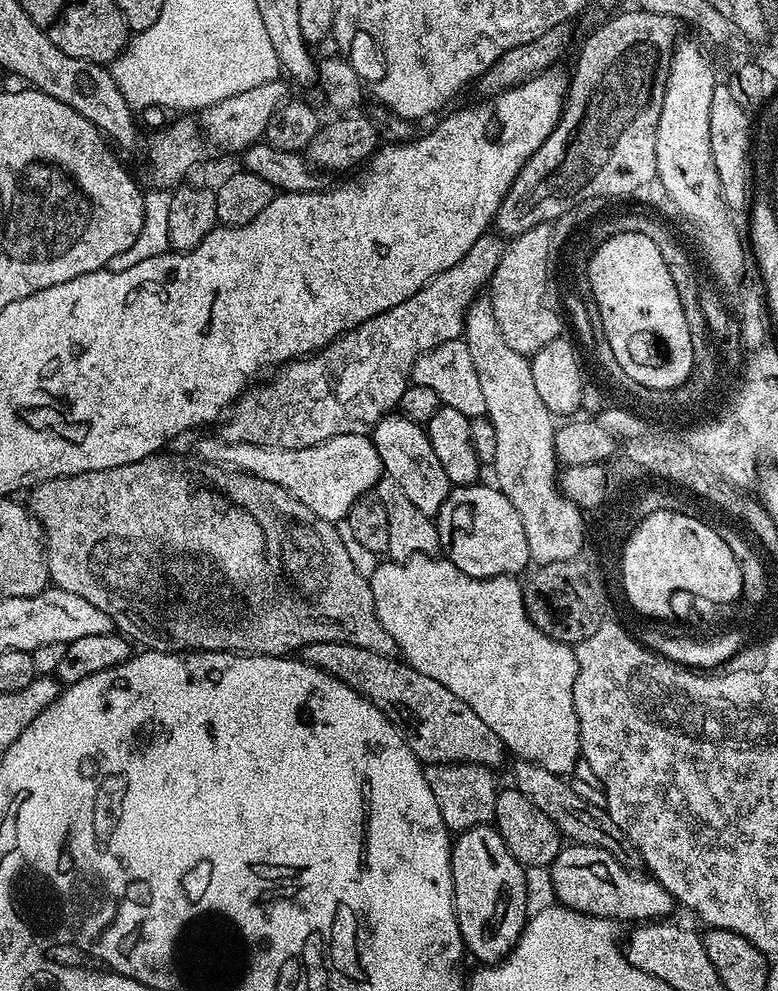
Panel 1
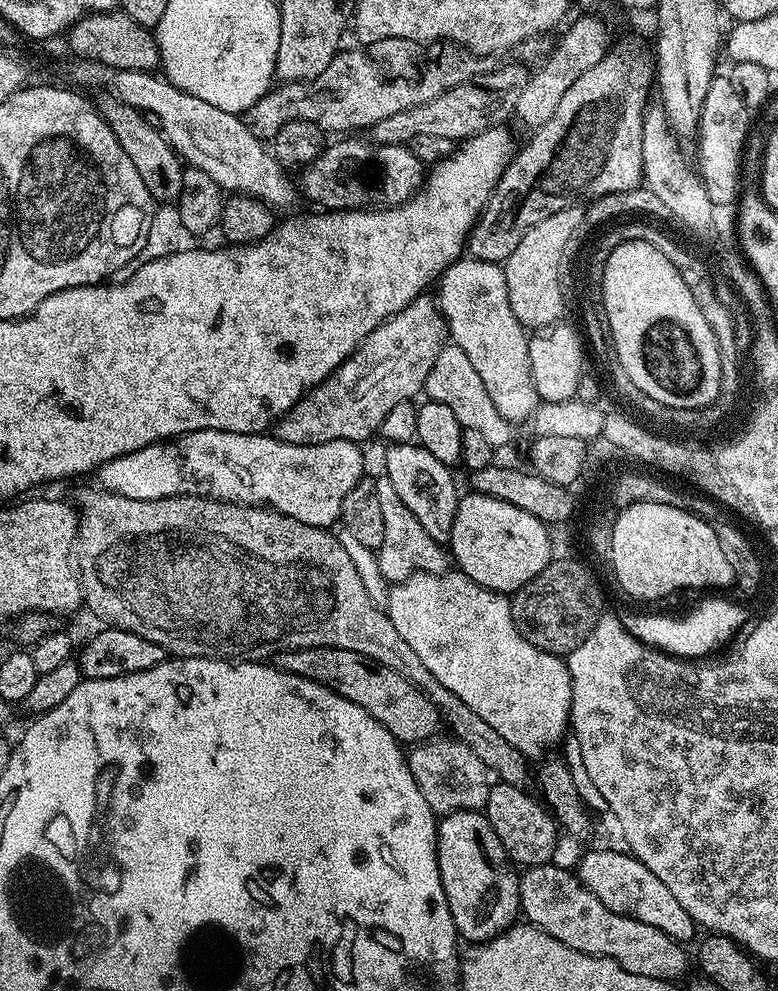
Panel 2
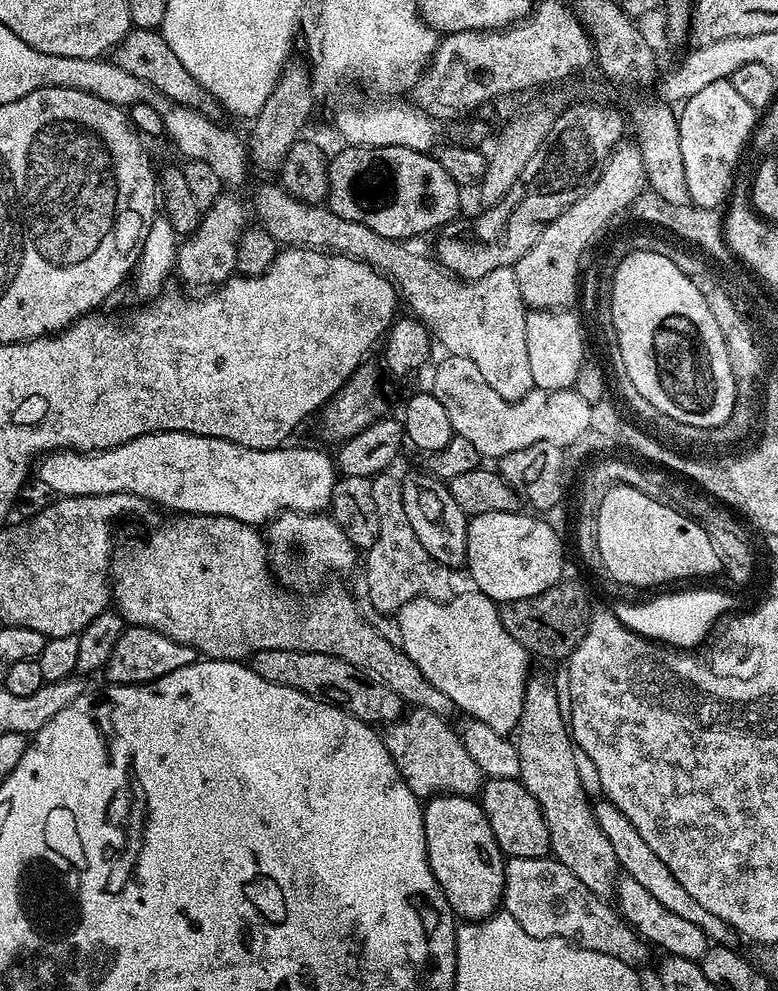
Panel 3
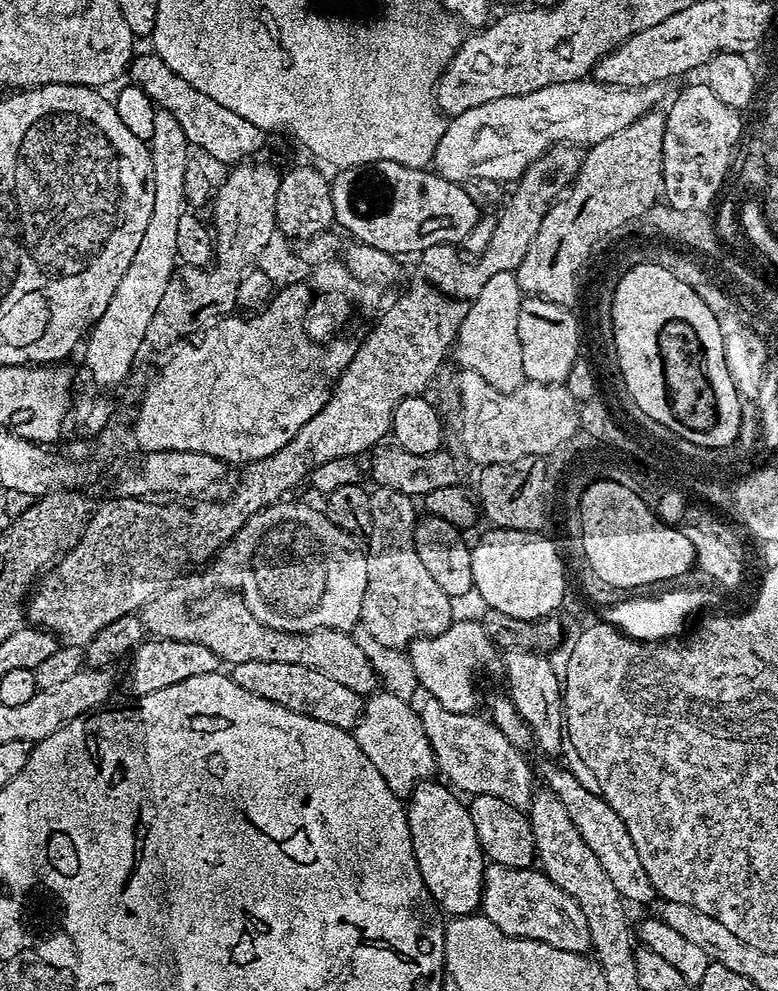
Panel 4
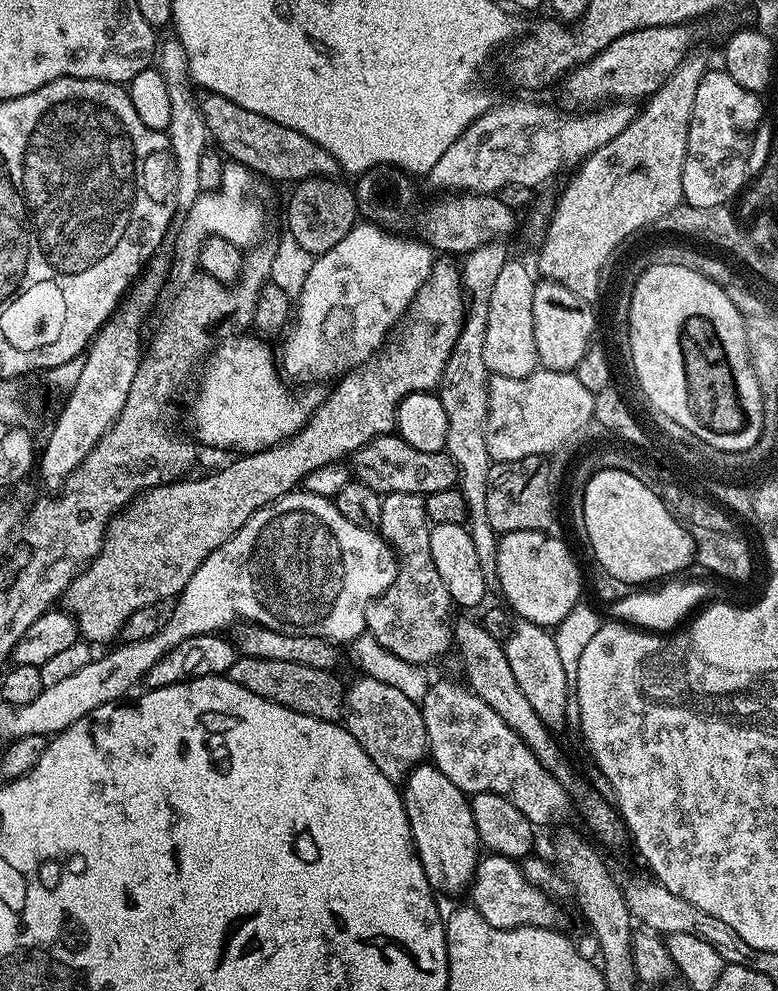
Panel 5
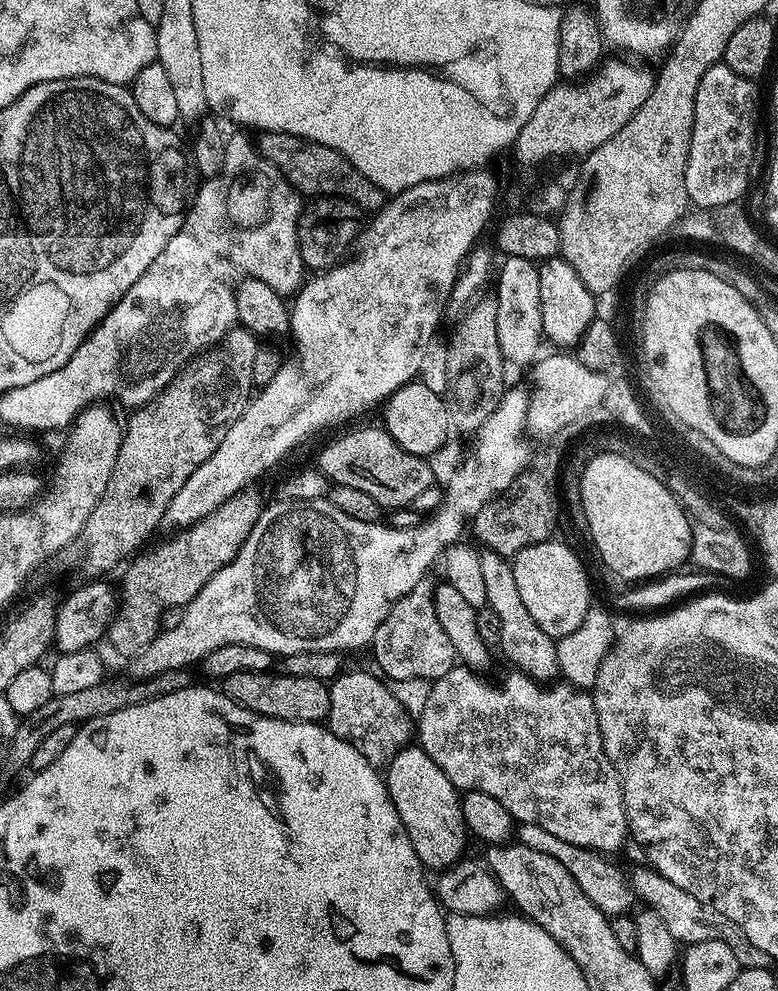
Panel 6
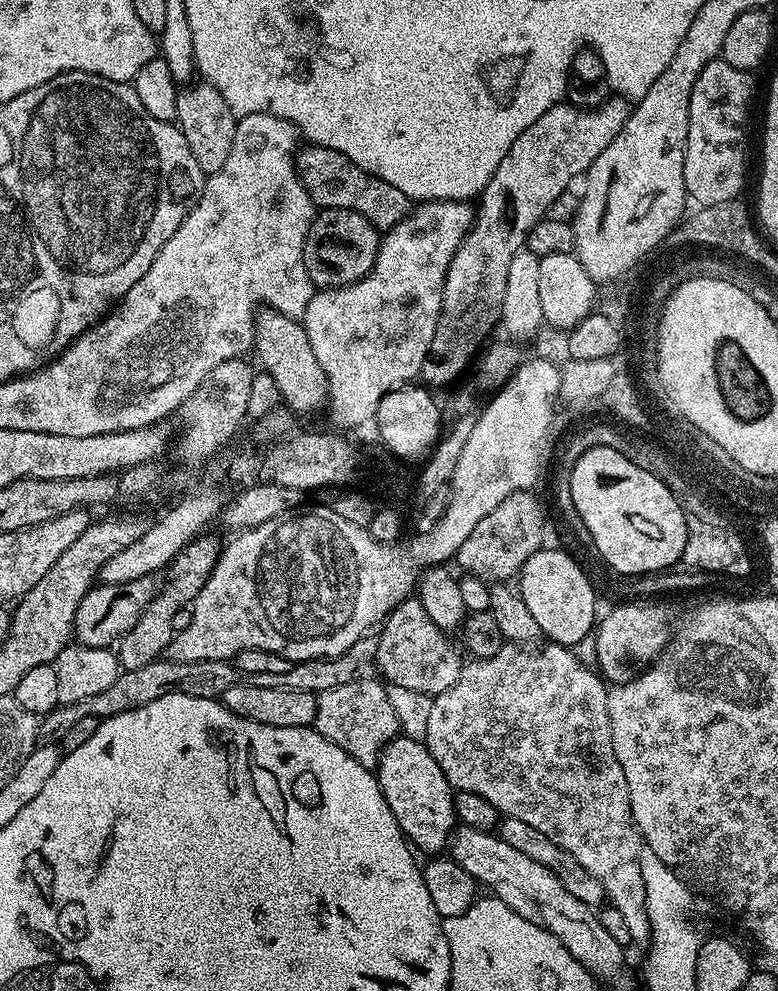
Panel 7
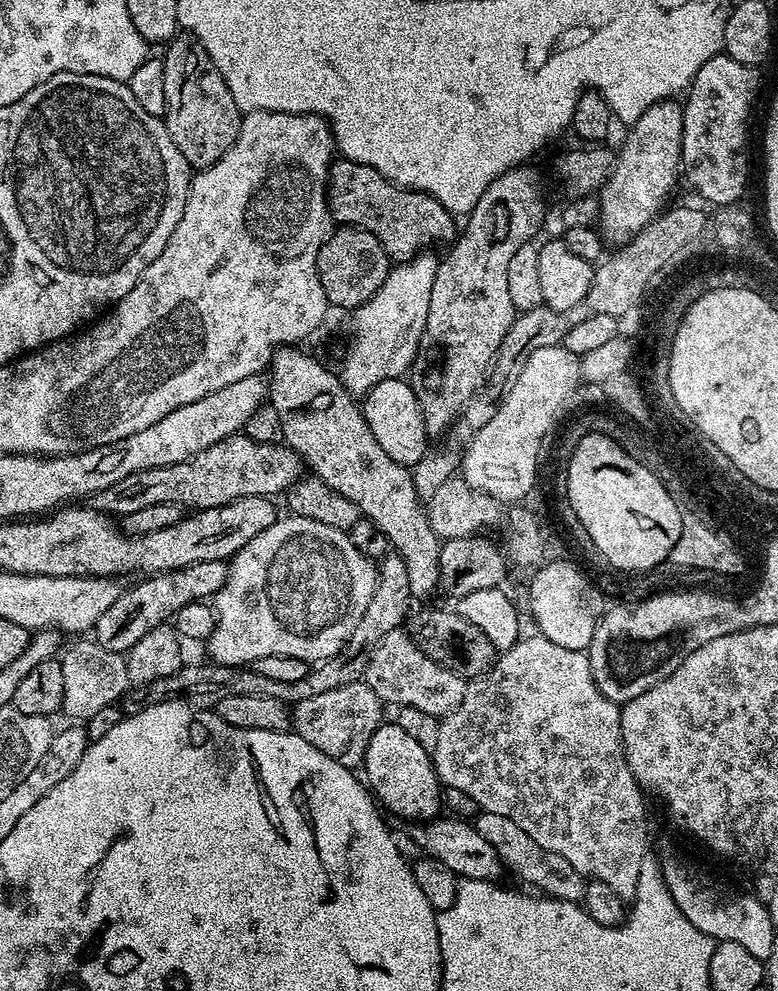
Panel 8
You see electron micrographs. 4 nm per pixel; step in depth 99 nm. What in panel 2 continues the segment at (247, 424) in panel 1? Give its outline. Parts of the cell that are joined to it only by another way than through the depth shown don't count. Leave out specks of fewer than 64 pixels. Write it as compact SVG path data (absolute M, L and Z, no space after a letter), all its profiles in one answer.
M425 294L418 297L417 300L411 300L404 309L396 316L389 316L379 324L369 336L353 350L352 355L348 359L342 361L341 364L330 375L324 379L316 387L311 388L309 392L305 392L304 397L300 399L295 406L275 421L276 429L274 435L276 439L282 441L283 444L321 444L322 442L334 442L335 440L354 440L357 442L365 442L371 436L375 437L380 431L382 422L386 418L386 414L390 414L390 410L394 410L394 406L398 406L398 402L406 402L407 400L415 401L416 395L421 395L424 392L424 383L430 374L430 366L434 366L434 362L438 358L438 354L446 346L446 325L444 322L444 315L440 313L440 306L436 303L431 295Z

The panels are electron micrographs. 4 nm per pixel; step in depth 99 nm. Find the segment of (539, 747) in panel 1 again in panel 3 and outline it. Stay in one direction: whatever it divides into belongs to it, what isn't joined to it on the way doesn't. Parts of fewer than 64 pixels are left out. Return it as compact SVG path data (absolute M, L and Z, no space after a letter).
M475 590L443 602L419 596L406 602L394 620L400 623L399 647L465 717L481 720L503 736L517 731L530 655L506 632L497 601Z

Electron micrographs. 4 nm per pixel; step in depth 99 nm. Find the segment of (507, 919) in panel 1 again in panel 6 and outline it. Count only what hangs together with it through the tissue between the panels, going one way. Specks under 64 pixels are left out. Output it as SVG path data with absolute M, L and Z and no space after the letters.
M419 746L403 748L394 759L386 765L386 783L388 793L394 802L394 810L402 818L402 826L406 826L406 834L410 838L410 846L414 846L414 854L418 854L425 869L443 870L459 864L465 855L464 847L470 841L468 827L464 825L464 815L460 805L461 793L452 785L450 778L442 771Z

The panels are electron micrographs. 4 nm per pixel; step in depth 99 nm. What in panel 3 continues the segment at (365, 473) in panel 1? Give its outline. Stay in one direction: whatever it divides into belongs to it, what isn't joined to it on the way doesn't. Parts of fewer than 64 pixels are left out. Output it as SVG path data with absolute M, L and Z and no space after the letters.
M151 432L145 436L134 438L117 448L105 448L93 453L73 452L72 449L59 449L55 452L45 453L37 463L38 476L41 482L57 497L61 496L101 496L102 494L134 494L151 502L153 505L161 504L164 508L173 508L176 514L195 514L198 516L232 516L249 526L264 526L281 512L318 512L323 513L331 505L332 491L338 479L338 469L331 455L319 452L316 448L288 448L292 446L281 446L278 448L267 448L267 450L254 450L253 448L242 448L240 445L223 440L222 438L210 438L199 436L189 432Z

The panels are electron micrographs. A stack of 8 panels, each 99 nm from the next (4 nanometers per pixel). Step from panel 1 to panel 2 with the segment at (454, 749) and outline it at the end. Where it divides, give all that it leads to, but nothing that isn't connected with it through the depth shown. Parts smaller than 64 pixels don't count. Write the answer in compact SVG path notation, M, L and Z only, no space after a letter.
M310 648L290 649L288 652L277 652L274 657L275 667L290 674L298 674L302 678L310 678L354 702L354 706L362 706L366 714L370 714L401 745L415 746L421 742L427 742L437 735L442 719L440 712L435 708L431 698L416 688L406 678L402 678L394 670L377 664L374 660L368 660L362 654L354 650L342 650L341 648Z

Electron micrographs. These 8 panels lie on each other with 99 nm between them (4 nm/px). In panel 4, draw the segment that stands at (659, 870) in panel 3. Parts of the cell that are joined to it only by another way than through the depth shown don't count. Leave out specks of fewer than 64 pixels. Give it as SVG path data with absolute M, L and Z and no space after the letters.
M556 768L552 772L551 787L556 797L564 803L566 810L570 810L570 818L574 818L579 832L591 845L605 863L611 874L612 881L618 888L621 896L629 903L650 903L656 896L656 888L642 864L639 845L629 832L624 820L618 816L618 810L606 802L599 791L587 788L568 768Z

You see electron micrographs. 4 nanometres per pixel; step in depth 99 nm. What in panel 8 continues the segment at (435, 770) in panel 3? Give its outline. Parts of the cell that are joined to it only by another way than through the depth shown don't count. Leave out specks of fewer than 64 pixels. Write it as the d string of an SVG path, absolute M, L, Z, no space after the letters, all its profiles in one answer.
M357 682L296 702L291 709L292 728L306 738L310 746L334 758L334 762L356 770L364 763L366 746L370 746L370 738L374 738L374 730L378 730L385 719L383 710L374 690L370 690L368 684Z

